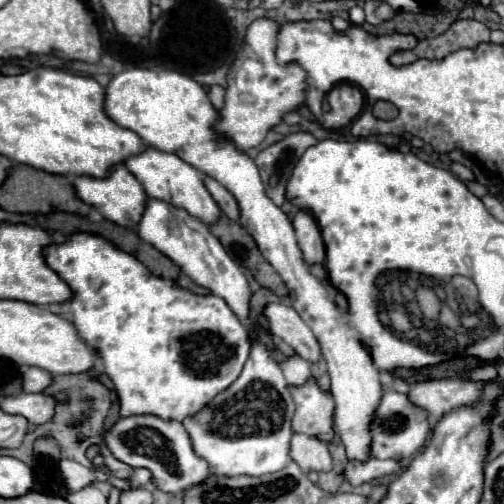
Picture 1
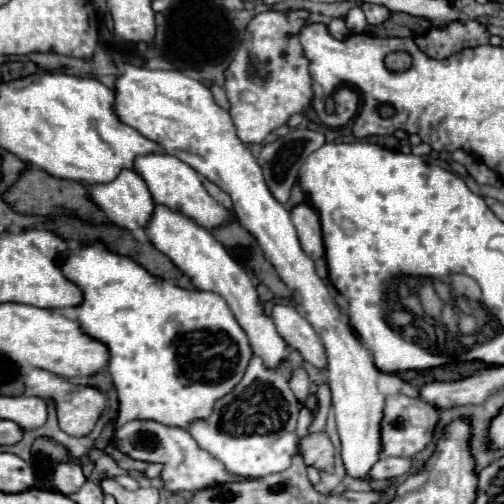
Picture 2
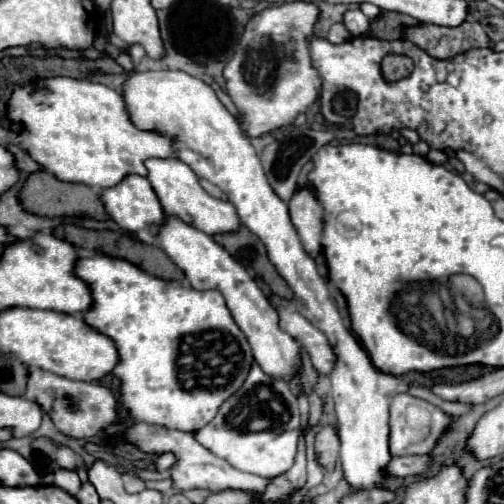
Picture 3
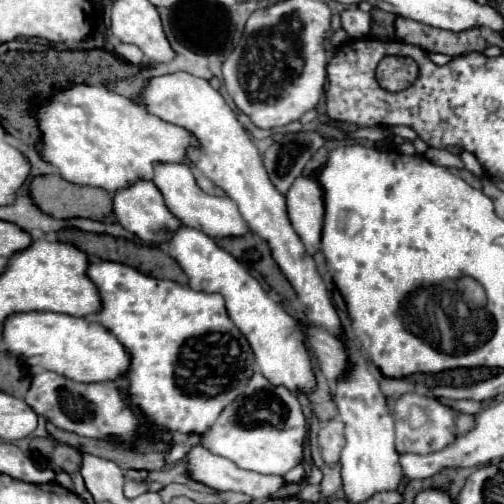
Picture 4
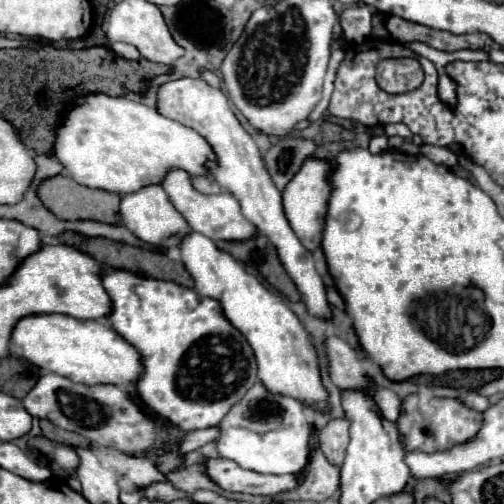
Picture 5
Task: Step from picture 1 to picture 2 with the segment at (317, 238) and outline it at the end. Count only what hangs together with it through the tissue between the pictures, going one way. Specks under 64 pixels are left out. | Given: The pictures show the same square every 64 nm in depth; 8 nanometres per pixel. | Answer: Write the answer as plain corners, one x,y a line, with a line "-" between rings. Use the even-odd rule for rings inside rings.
300,204
292,210
292,224
298,232
300,244
304,252
318,260
324,256
324,244
322,244
322,230
320,230
320,218
318,212
310,204

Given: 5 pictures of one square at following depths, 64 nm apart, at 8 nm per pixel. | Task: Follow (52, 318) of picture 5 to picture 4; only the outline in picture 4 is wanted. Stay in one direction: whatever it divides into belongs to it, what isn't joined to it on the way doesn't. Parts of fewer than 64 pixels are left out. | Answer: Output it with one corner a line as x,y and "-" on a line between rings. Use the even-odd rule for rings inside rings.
16,312
4,320
2,326
2,342
8,352
22,358
30,366
40,366
44,370
56,372
68,380
74,382
104,382
104,380
116,380
118,376
124,376
130,366
130,356
124,350
124,346
118,342
116,336
112,336
98,320
98,315
78,318
58,312

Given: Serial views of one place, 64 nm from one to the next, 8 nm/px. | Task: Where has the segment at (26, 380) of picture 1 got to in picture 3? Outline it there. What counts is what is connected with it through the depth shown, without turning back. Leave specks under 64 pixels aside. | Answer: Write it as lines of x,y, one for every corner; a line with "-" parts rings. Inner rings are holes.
34,370
28,378
24,398
38,402
44,408
44,412
52,416
54,426
62,434
72,438
92,438
98,430
104,430
106,426
118,420
114,394
98,382
76,382
54,372

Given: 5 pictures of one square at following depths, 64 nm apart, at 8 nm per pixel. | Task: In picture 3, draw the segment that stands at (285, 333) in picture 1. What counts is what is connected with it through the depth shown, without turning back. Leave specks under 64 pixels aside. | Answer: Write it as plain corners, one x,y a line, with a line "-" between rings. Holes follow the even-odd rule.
276,308
280,316
280,328
290,334
294,340
300,342
300,346
308,352
314,368
322,374
330,374
334,366
334,352
326,340
326,336
314,328
302,314
288,312
286,308

